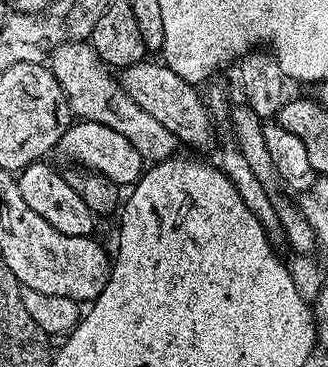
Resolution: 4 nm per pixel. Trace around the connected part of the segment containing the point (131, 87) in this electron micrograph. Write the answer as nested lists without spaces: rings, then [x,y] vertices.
[[[142,60],[124,67],[120,71],[119,85],[125,90],[127,96],[139,104],[139,108],[147,116],[155,116],[163,128],[167,128],[177,137],[178,143],[194,146],[197,150],[214,149],[215,137],[210,122],[206,103],[201,103],[197,95],[198,87],[187,80],[181,79],[168,66],[160,61],[149,62]]]

